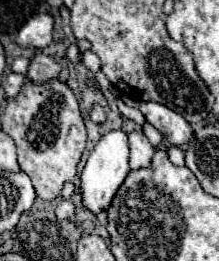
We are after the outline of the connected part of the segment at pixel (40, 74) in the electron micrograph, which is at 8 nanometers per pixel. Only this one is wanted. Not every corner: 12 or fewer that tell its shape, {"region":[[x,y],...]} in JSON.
{"region":[[38,51],[30,59],[28,79],[44,83],[58,77],[60,65]]}

